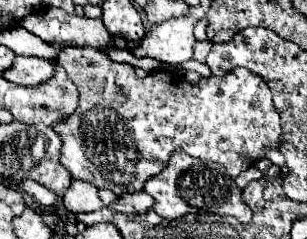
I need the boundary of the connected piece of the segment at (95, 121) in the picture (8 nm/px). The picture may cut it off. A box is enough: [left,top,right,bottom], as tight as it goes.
[53,48,281,196]

